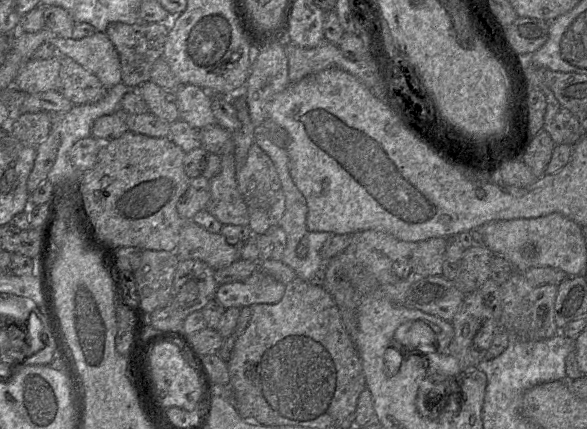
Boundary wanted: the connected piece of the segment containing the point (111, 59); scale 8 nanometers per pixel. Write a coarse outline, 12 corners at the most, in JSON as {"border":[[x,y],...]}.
{"border":[[105,33],[52,37],[57,54],[109,89],[121,80],[118,53]]}

